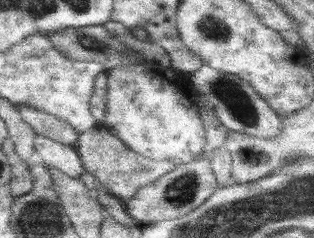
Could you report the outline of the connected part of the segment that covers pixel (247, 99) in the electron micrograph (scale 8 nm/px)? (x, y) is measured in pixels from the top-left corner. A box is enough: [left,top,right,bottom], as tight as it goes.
[188,64,283,138]

